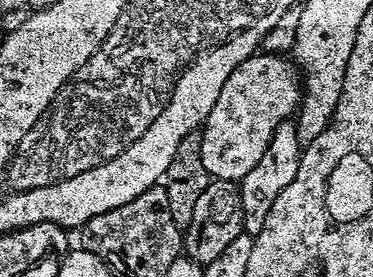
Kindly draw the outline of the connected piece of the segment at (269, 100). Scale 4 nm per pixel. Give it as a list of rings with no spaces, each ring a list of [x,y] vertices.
[[[257,51],[222,83],[218,103],[202,126],[202,163],[209,178],[240,182],[262,159],[262,151],[270,143],[274,131],[297,112],[302,101],[302,77],[297,66],[284,57]]]

